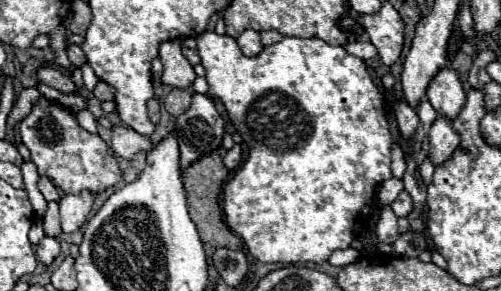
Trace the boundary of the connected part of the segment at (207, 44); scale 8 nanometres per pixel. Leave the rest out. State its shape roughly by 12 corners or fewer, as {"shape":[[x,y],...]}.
{"shape":[[197,36],[249,158],[259,262],[349,248],[391,174],[383,92],[321,38]]}

